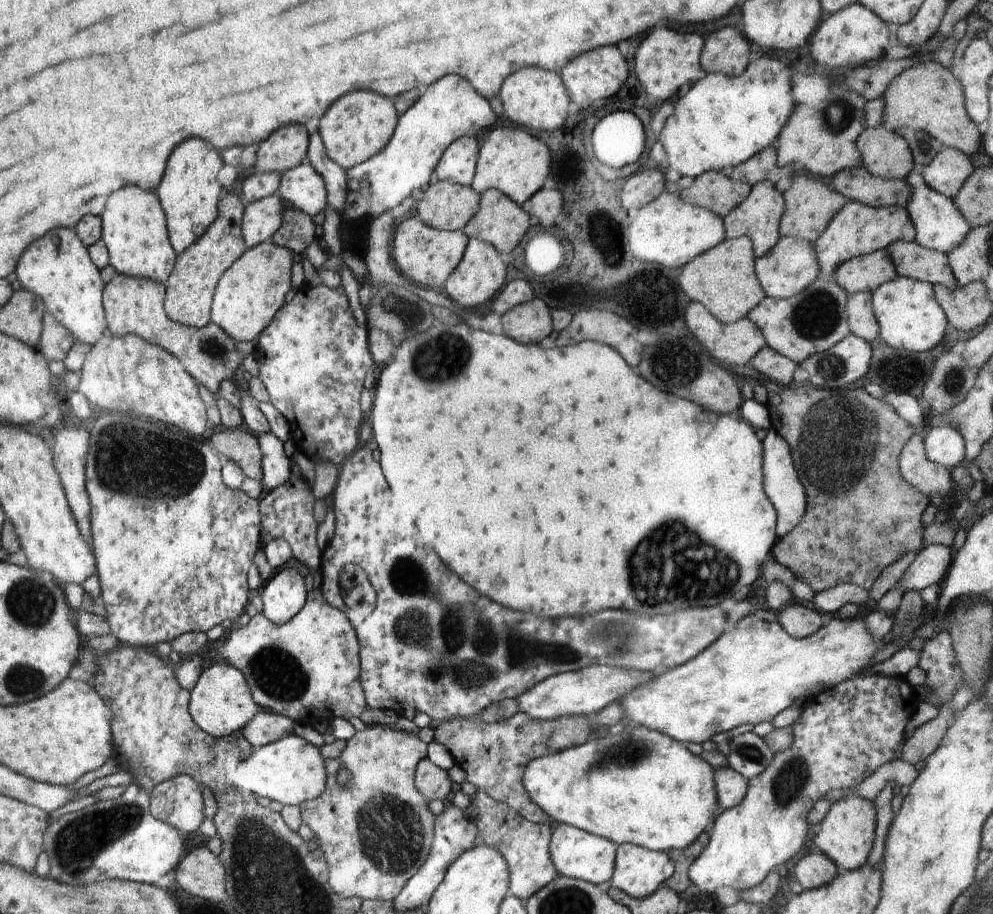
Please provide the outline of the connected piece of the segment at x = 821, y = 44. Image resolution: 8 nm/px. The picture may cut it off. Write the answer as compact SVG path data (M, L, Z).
M858 2L824 16L809 43L812 58L818 64L834 68L854 68L864 62L876 62L885 55L889 46L893 44L893 31L877 14Z

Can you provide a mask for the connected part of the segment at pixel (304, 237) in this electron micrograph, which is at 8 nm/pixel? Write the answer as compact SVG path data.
M291 207L284 209L282 226L270 240L292 252L304 253L306 248L318 237L319 231L312 221L312 217L296 207Z

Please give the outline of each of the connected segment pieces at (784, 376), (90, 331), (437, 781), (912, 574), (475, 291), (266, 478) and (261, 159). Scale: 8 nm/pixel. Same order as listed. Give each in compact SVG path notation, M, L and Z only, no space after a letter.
M764 345L764 348L754 356L751 362L756 370L762 372L764 376L768 376L771 381L782 386L795 384L792 376L794 376L797 364L786 356L778 354L768 345Z
M52 230L28 246L28 254L16 265L16 284L19 288L40 296L46 312L60 322L76 341L93 345L104 334L106 321L102 308L102 281L98 267L92 262L88 247L74 230Z
M428 757L418 762L414 784L426 800L445 800L452 792L452 780L448 773L436 764L432 764Z
M932 544L932 545L926 545L923 549L921 549L921 551L916 555L916 558L914 558L914 560L912 560L912 564L910 564L910 566L908 566L908 568L906 568L906 570L904 570L904 574L902 574L902 578L900 578L900 586L902 586L902 588L904 588L904 591L902 592L902 594L906 591L906 590L924 590L924 588L926 588L927 586L932 586L932 584L938 584L940 582L942 582L942 580L945 578L946 574L948 574L948 569L950 568L952 559L953 559L953 555L954 555L954 550L952 550L951 547L946 547L942 544Z
M469 238L460 264L448 276L448 280L440 290L462 308L484 304L494 299L498 290L504 286L507 266L508 261L505 256L498 253L491 244L482 242L479 238Z
M272 432L256 436L262 452L262 480L265 492L282 486L291 475L292 460L284 452L284 442Z
M288 124L270 134L257 151L258 173L283 173L308 157L309 134L305 126Z

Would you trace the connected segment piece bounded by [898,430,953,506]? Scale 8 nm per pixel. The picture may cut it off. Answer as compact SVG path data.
M923 430L918 431L902 447L898 460L899 473L910 486L940 506L941 498L950 492L953 485L951 471L928 460L923 437Z

